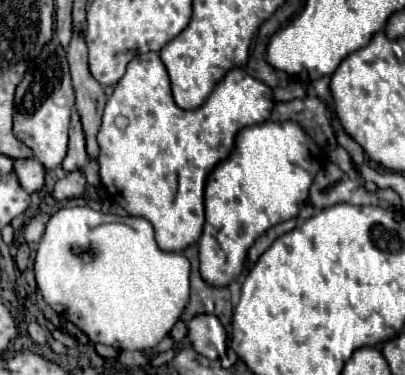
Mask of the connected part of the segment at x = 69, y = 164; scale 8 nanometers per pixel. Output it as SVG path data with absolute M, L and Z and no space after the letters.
M72 110L72 122L70 122L70 142L68 142L68 154L62 162L62 168L66 172L80 170L88 162L86 154L86 140L84 140L84 130L80 124L80 116L76 110Z

